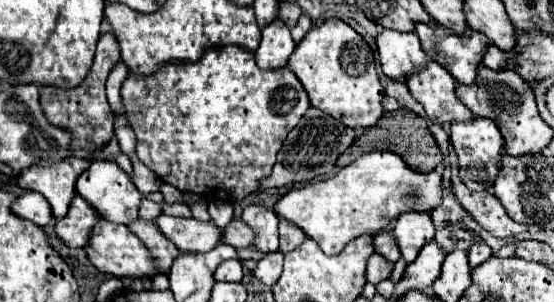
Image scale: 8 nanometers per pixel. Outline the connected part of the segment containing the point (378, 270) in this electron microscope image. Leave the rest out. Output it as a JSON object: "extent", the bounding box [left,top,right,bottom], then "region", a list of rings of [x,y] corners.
{"extent":[367,254,393,284],"region":[[[373,254],[367,262],[367,280],[371,284],[379,284],[381,280],[389,280],[393,272],[393,264],[387,262],[381,254]]]}

